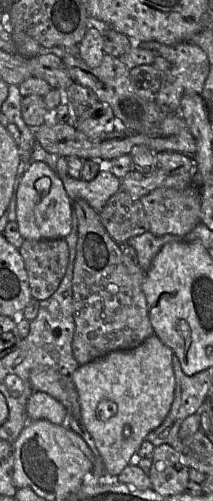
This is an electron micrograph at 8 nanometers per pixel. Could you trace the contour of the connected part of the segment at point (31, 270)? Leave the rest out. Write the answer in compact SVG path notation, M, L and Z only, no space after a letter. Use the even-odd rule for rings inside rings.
M24 240L18 250L24 261L32 297L38 301L48 299L57 290L67 270L69 248L66 240Z

